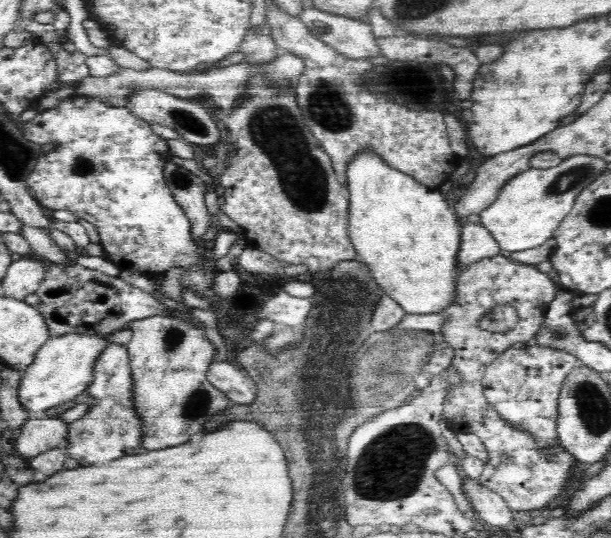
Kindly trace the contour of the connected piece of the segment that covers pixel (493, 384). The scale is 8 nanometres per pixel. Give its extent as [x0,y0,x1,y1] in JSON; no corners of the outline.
[482,345,580,455]

